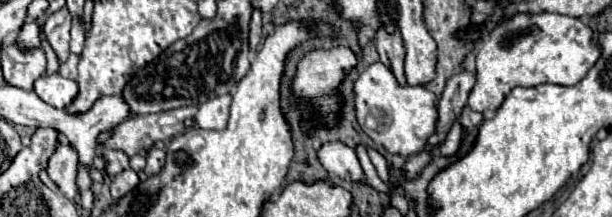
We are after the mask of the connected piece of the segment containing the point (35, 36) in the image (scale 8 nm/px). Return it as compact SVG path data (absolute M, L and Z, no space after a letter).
M35 22L31 24L25 24L17 36L17 44L21 48L39 48L39 28Z

